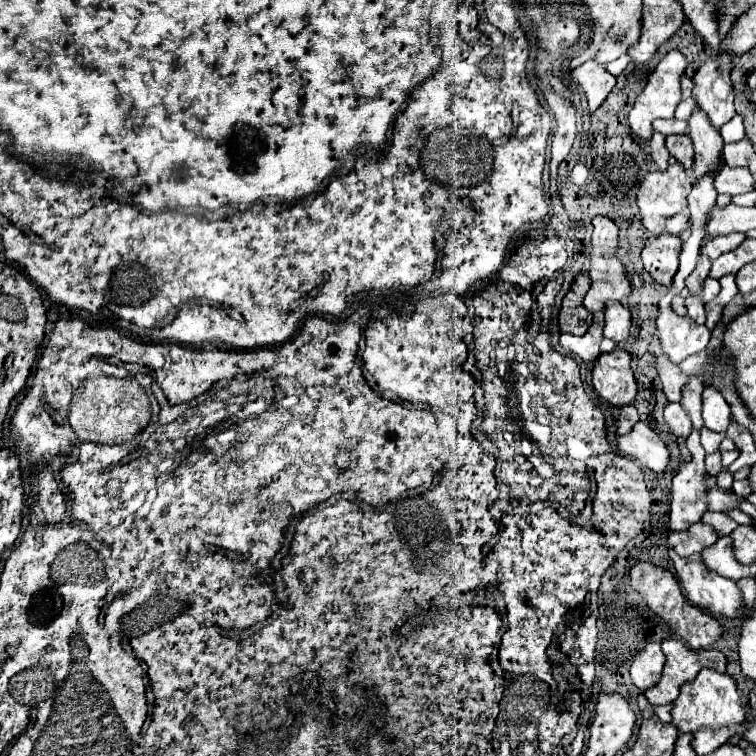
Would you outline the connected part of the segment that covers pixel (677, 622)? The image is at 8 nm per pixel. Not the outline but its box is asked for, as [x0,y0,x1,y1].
[630,562,722,648]

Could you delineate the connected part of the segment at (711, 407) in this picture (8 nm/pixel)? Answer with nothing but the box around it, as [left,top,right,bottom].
[702,386,732,432]

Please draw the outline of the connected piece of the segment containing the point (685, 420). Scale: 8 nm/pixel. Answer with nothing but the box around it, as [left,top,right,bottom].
[664,402,692,438]

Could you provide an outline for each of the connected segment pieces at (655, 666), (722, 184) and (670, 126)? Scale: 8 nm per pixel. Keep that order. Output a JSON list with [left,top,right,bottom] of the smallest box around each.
[[630,642,664,690],[714,165,754,196],[653,119,686,136]]

